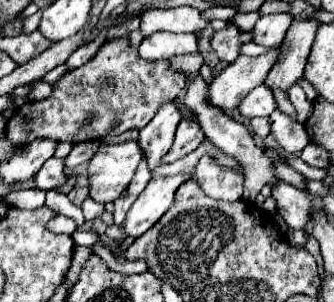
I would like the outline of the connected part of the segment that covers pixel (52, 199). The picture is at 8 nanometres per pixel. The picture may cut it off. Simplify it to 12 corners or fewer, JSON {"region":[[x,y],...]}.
{"region":[[48,191],[46,205],[54,213],[84,225],[80,207],[62,191]]}

